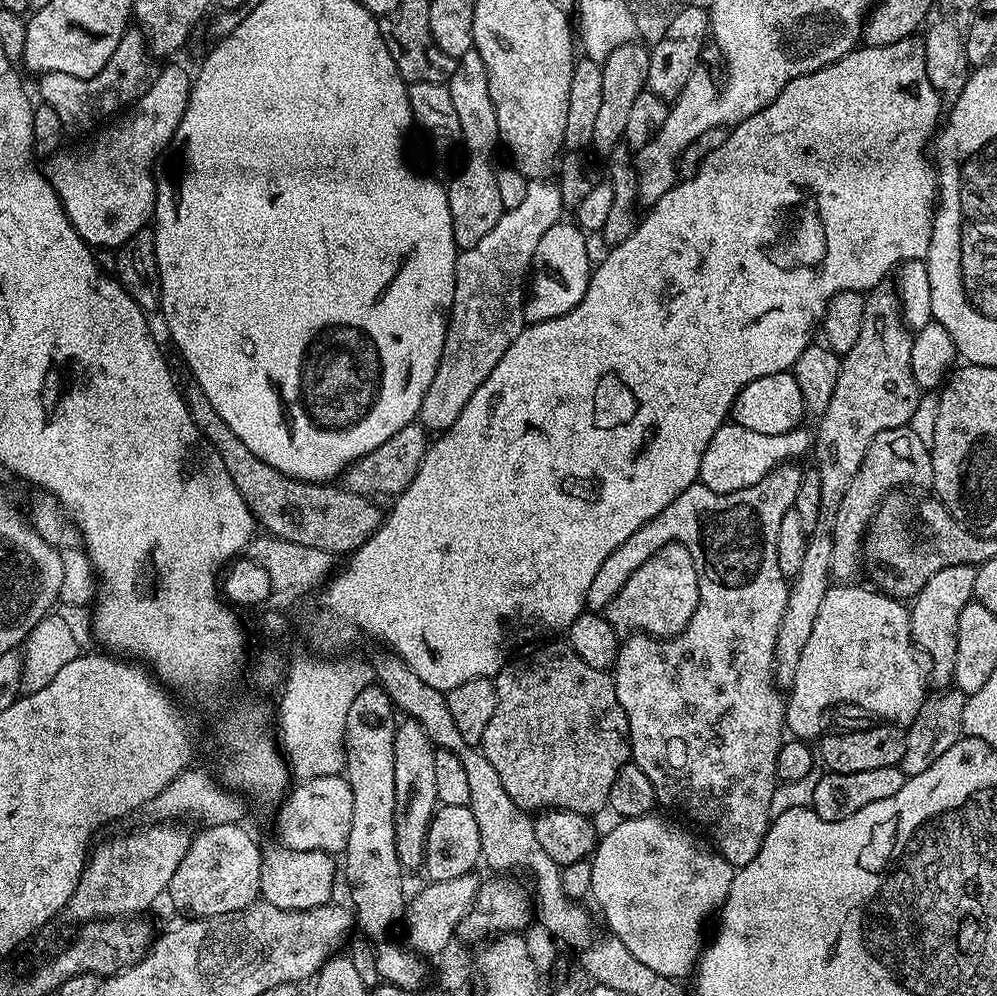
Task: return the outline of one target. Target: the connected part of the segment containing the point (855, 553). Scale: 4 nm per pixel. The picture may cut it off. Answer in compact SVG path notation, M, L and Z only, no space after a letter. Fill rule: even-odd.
M910 426L882 430L870 442L862 466L846 495L842 506L838 506L838 518L834 522L834 556L832 558L832 575L837 581L848 582L862 564L862 545L866 539L868 525L872 522L877 508L884 503L885 496L897 491L912 488L928 488L932 482L932 454L929 445L914 434ZM909 484L909 486L907 485ZM912 487L912 488L911 488Z

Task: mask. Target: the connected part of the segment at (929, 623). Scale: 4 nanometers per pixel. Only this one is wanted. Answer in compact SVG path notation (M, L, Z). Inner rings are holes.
M971 564L946 566L946 570L938 570L929 578L910 604L908 617L913 645L928 651L928 660L932 663L930 680L940 690L947 689L954 681L954 658L958 658L958 614L962 614L966 605L973 603L975 577L976 568Z

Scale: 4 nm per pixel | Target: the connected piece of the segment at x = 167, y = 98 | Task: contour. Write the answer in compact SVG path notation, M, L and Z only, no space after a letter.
M172 64L155 73L152 84L143 96L135 101L132 113L124 120L124 125L109 138L105 144L97 148L88 148L85 152L67 152L61 150L47 157L46 175L52 183L52 189L58 194L60 204L76 233L93 249L120 247L140 228L145 227L153 219L156 211L156 182L154 165L161 159L162 153L178 130L178 122L182 122L182 114L186 114L186 102L190 98L193 77L178 65Z

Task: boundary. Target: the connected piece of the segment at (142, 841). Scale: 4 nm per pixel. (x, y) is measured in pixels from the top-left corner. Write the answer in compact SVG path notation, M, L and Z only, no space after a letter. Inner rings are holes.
M151 822L145 828L136 828L129 836L116 836L105 844L97 843L91 849L84 873L64 908L62 920L75 926L83 926L89 920L106 920L109 918L128 918L133 914L144 914L144 911L161 895L168 891L168 884L174 878L174 870L186 858L186 850L192 844L193 833L187 832L180 822Z

